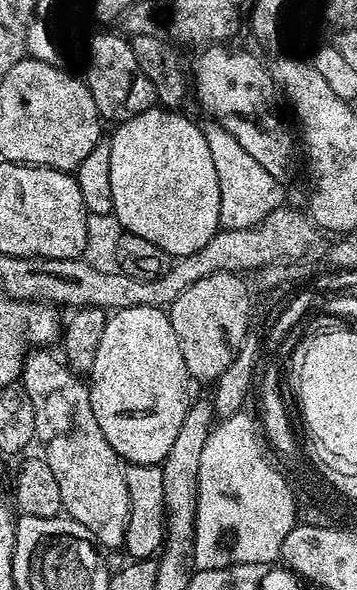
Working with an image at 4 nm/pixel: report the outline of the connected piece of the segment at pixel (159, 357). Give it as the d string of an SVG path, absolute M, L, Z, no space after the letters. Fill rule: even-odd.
M133 306L132 308L113 311L104 324L104 336L100 339L100 348L96 348L96 364L88 375L88 385L96 424L100 424L100 432L104 432L104 440L108 440L108 444L112 444L112 448L123 463L136 466L156 466L162 463L172 449L176 435L180 433L180 424L184 424L184 416L192 401L192 395L190 395L192 379L184 364L184 356L180 356L180 340L176 336L176 332L172 332L169 313L164 312L163 307L160 306Z

